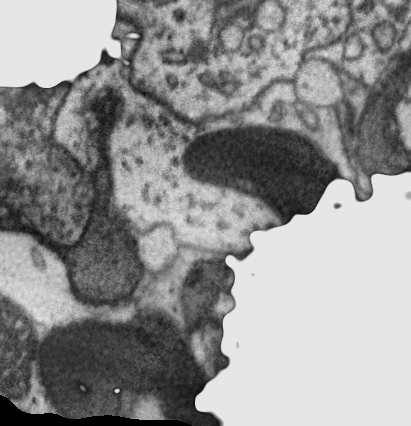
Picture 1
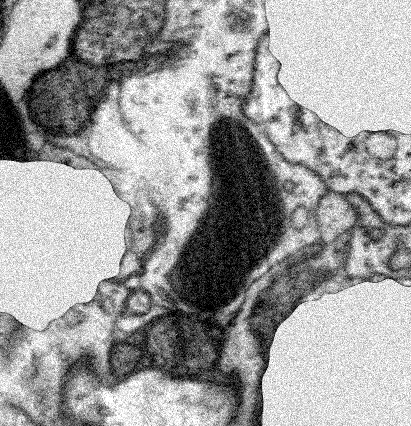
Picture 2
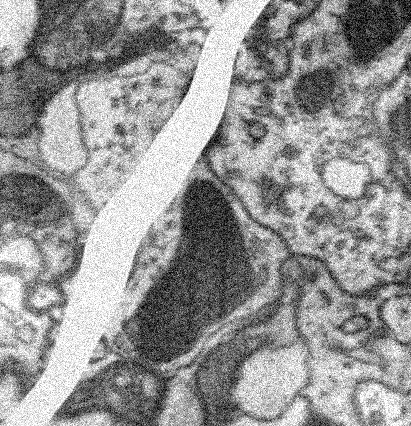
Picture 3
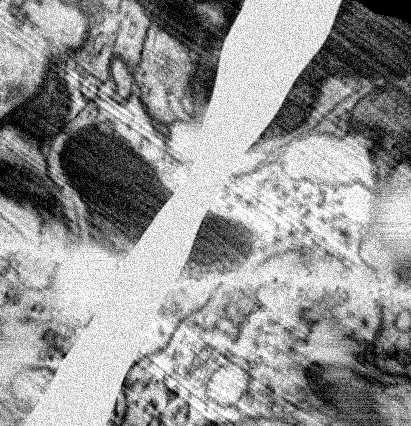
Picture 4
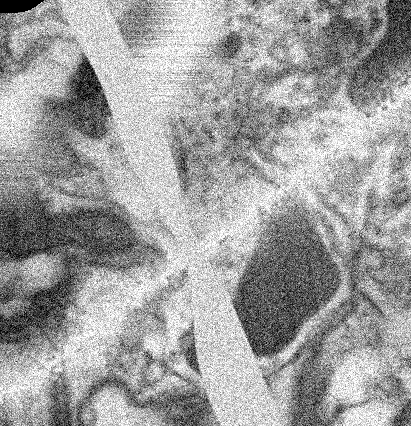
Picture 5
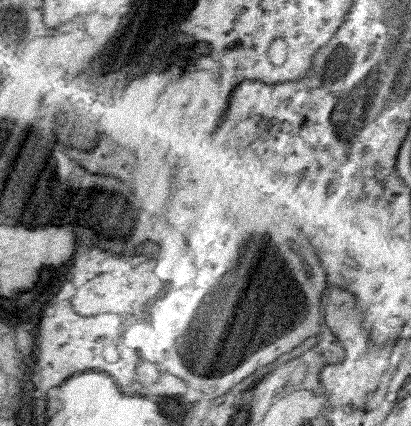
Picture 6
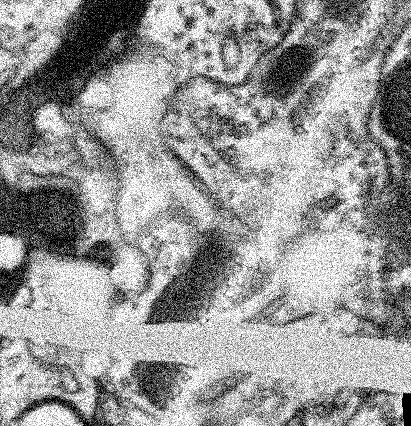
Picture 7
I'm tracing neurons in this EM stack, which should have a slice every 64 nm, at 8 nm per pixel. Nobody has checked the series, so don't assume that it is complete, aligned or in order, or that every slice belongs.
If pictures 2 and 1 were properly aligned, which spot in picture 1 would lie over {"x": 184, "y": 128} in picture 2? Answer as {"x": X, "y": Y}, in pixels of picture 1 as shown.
{"x": 187, "y": 193}

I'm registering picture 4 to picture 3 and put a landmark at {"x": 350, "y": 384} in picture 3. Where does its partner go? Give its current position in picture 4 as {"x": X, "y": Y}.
{"x": 0, "y": 322}

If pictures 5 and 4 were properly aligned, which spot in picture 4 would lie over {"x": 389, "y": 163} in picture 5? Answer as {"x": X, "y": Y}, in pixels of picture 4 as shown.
{"x": 233, "y": 345}

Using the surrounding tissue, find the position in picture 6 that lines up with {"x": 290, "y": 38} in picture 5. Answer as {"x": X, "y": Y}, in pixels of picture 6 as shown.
{"x": 290, "y": 51}

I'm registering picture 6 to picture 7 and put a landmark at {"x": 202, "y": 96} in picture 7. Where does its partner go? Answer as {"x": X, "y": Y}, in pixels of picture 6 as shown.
{"x": 245, "y": 95}

